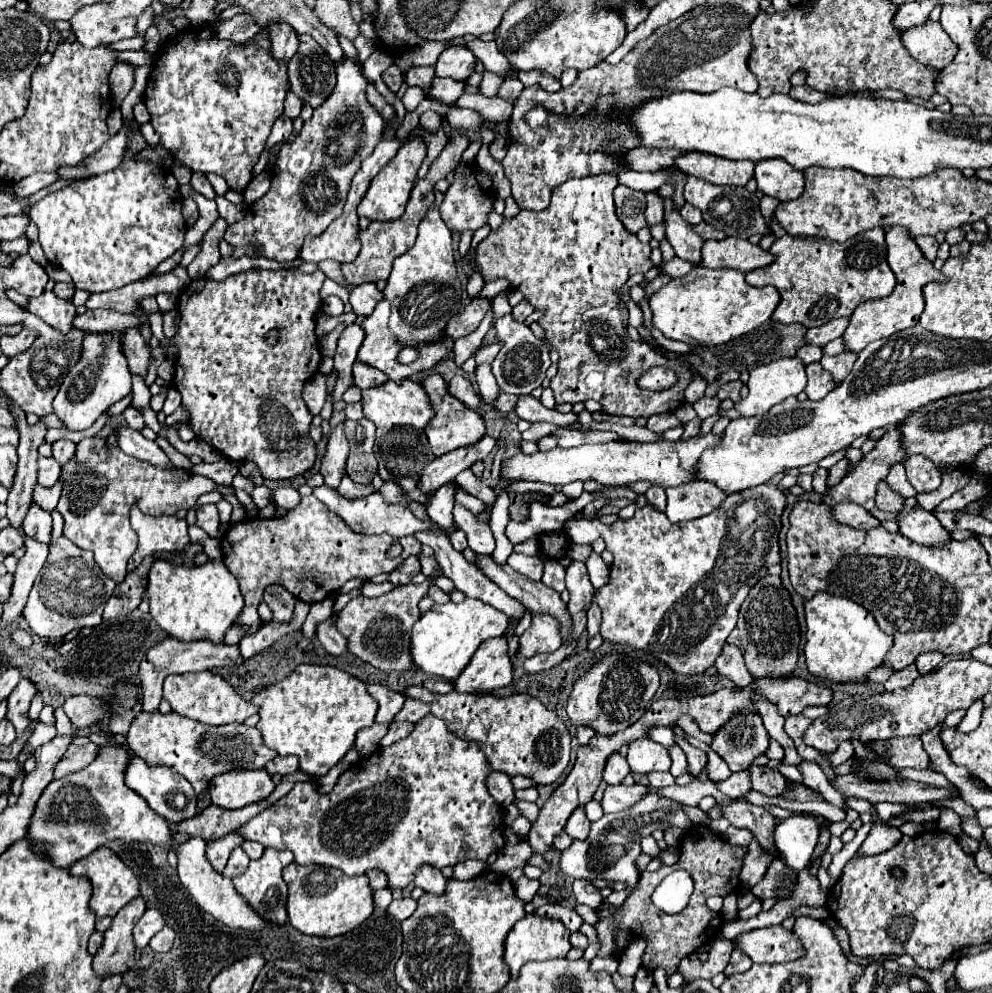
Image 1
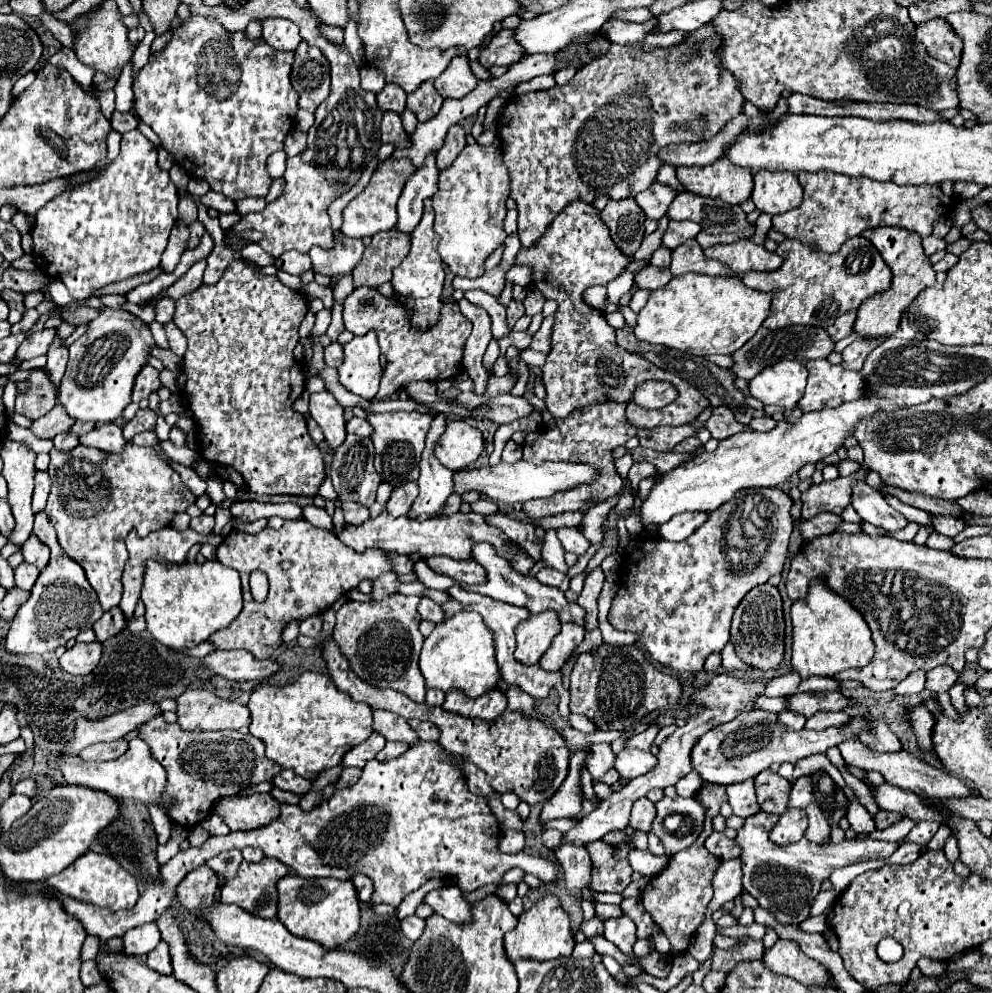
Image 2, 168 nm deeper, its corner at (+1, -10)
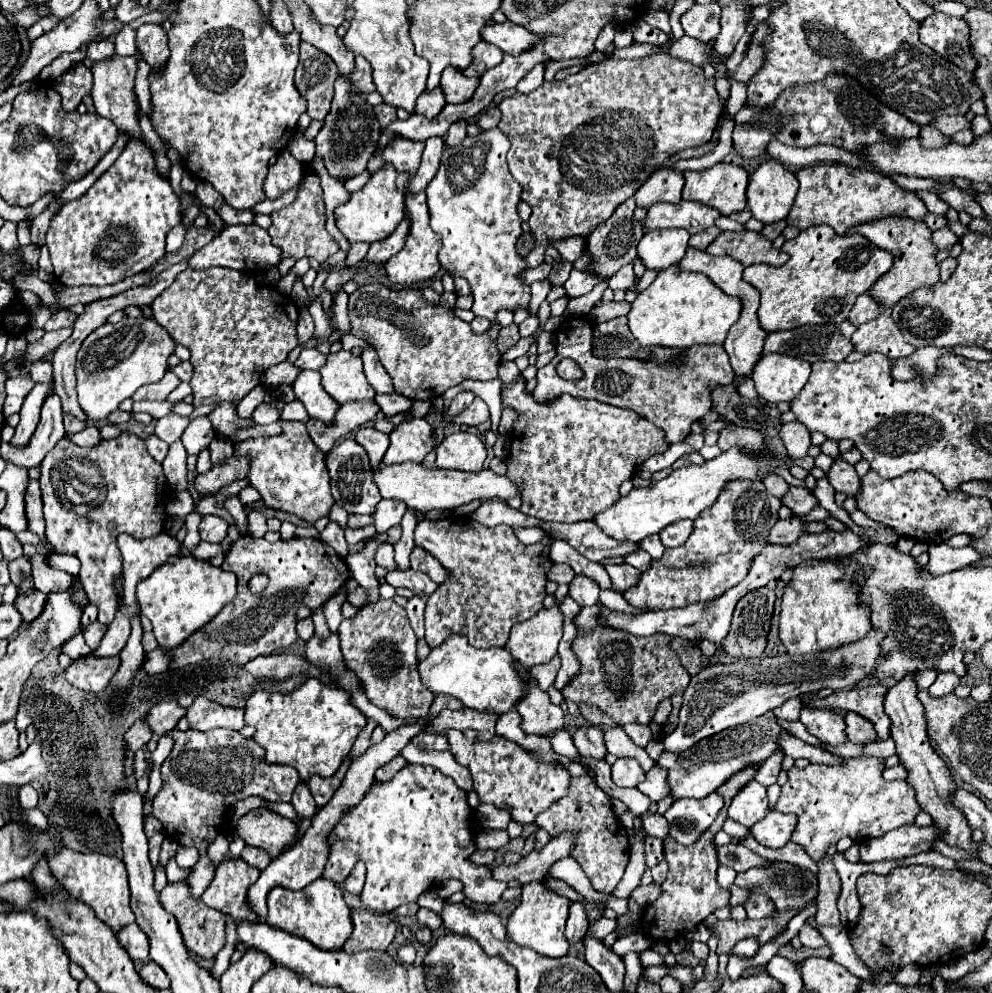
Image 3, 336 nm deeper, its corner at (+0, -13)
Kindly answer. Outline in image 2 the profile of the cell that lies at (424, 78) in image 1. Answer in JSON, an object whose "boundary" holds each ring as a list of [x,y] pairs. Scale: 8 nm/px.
{"boundary":[[[424,81],[424,85],[420,85],[414,93],[408,95],[408,109],[412,109],[418,117],[418,121],[428,121],[432,119],[438,111],[440,111],[440,105],[442,105],[442,97],[436,93],[434,81]]]}

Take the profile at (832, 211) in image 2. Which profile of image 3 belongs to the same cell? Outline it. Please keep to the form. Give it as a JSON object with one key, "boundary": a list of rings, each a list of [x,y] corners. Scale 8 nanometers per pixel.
{"boundary":[[[819,164],[801,168],[797,172],[797,180],[799,194],[787,216],[787,224],[799,230],[827,224],[839,236],[845,236],[847,230],[857,224],[889,216],[905,216],[913,220],[925,220],[927,216],[927,206],[915,192],[903,190],[895,180],[881,176],[879,172],[869,172],[847,164]]]}

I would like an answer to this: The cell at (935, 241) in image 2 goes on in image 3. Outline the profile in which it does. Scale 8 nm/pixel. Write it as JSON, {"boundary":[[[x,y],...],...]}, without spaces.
{"boundary":[[[941,228],[933,232],[933,244],[937,246],[937,250],[951,250],[951,246],[957,242],[959,242],[957,236],[949,228]]]}

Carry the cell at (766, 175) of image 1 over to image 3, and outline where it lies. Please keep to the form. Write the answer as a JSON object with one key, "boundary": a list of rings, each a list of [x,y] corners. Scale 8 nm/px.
{"boundary":[[[769,160],[763,162],[749,178],[747,206],[757,220],[771,224],[787,218],[789,210],[793,208],[797,190],[799,182],[795,174],[777,160]]]}

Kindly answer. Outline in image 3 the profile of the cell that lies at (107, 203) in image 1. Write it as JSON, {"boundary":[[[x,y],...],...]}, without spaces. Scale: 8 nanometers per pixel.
{"boundary":[[[129,140],[113,166],[99,176],[99,180],[77,200],[65,204],[51,220],[45,234],[55,278],[67,286],[105,286],[135,276],[165,256],[165,236],[181,222],[181,202],[157,168],[153,152],[141,140]]]}

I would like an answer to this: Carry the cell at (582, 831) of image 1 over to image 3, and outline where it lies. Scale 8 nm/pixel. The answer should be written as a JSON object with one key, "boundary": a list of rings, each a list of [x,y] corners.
{"boundary":[[[571,902],[571,908],[569,908],[569,920],[567,920],[567,928],[565,928],[565,934],[567,934],[567,940],[569,942],[579,942],[583,940],[585,932],[587,932],[587,926],[589,926],[589,920],[587,920],[587,910],[581,902]]]}

